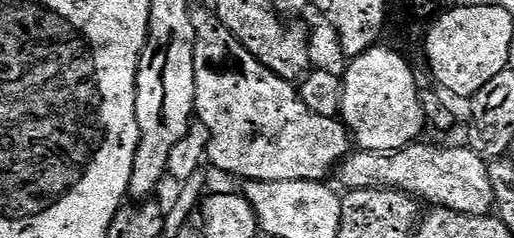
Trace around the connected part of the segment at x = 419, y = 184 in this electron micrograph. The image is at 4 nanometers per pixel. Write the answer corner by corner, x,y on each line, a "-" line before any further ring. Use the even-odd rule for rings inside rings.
412,143
392,153
352,152
335,166
334,184
343,191
398,189
401,193
414,195
420,202
428,201
428,206
452,209
474,217
488,216
496,208
488,162
484,158
466,147
442,149
439,145
423,144

